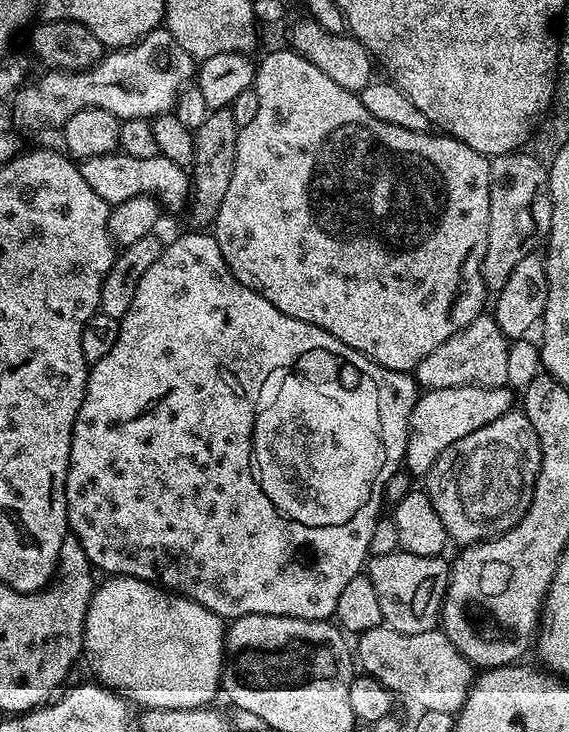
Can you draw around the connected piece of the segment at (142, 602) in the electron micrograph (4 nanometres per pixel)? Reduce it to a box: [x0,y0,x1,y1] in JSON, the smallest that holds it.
[83,575,226,710]

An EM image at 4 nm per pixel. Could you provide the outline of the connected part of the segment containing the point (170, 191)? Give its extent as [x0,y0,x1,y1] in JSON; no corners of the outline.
[78,154,190,209]

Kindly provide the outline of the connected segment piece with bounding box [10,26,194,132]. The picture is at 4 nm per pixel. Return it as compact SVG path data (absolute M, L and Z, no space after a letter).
M161 26L155 32L141 38L131 48L109 51L95 64L85 67L83 70L48 70L43 74L45 76L38 77L36 81L33 79L31 82L25 83L10 100L13 122L29 128L32 132L40 132L43 128L63 129L70 114L78 114L78 110L87 108L110 110L110 114L114 114L120 121L130 118L148 120L153 116L160 116L164 112L172 112L176 97L193 79L194 59L182 48L174 35Z

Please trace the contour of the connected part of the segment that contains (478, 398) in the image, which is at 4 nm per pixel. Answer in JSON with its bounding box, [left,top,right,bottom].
[403,384,514,477]

